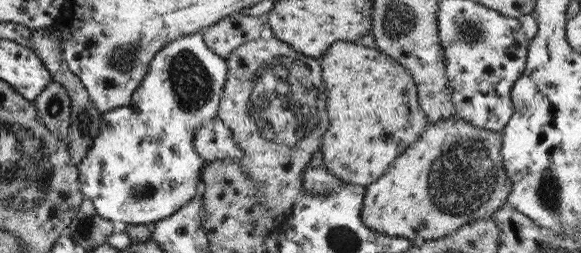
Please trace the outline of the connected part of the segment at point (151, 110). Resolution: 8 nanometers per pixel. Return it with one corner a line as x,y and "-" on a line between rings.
200,32
176,37
176,40
154,54
146,74
134,89
130,103
100,116
101,123
96,138
84,158
75,165
80,194
92,202
99,217
117,227
127,224
151,225
172,215
203,188
198,171
204,170
207,161
200,158
192,148
192,137
196,127
216,116
226,77
225,60
210,51

